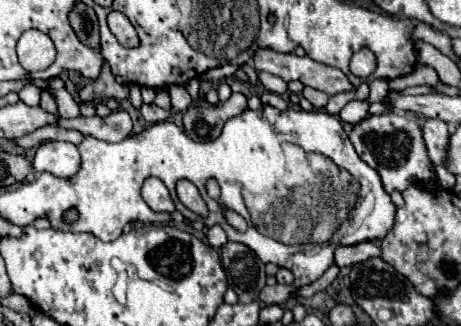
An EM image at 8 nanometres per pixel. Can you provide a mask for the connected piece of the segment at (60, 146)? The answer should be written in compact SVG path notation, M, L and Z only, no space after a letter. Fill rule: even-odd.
M44 142L32 162L36 172L50 172L58 178L72 178L80 170L80 152L70 142Z

